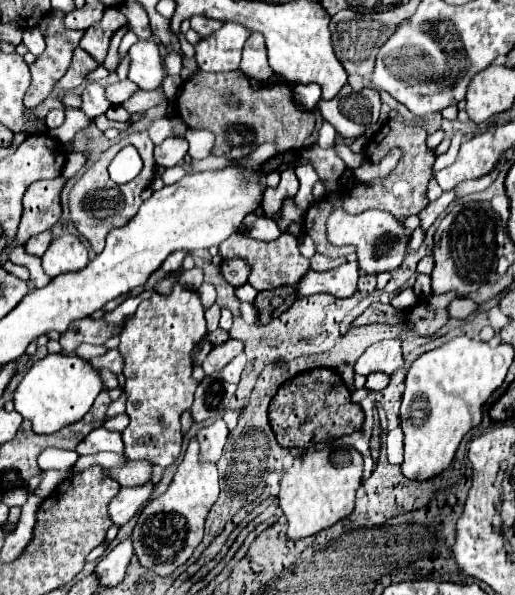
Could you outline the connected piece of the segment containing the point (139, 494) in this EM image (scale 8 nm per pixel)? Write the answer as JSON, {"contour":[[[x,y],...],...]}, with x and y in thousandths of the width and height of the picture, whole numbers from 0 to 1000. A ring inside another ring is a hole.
{"contour":[[[285,810],[282,817],[270,817],[270,820],[235,820],[227,837],[219,837],[216,847],[212,847],[216,877],[223,884],[231,884],[231,887],[239,881],[247,881],[262,867],[262,861],[278,847],[285,847],[293,827],[297,827],[297,813],[293,810]]]}

